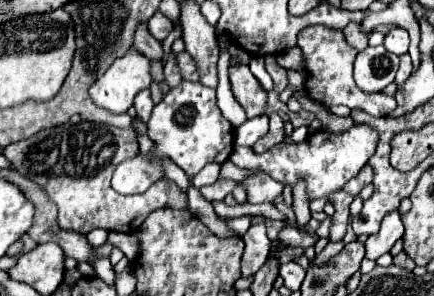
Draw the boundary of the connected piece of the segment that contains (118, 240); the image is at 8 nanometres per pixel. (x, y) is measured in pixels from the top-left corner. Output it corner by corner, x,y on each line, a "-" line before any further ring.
109,232
107,241
113,246
118,246
130,262
133,262
140,254
140,243
135,234

